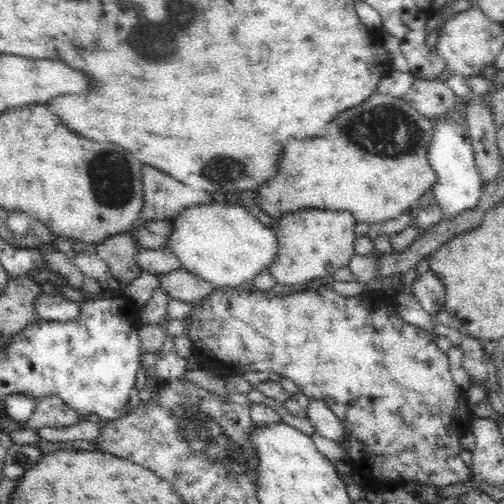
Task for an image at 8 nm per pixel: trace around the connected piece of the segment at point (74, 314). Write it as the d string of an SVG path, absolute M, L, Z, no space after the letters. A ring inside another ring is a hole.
M60 293L42 294L34 300L34 310L40 320L68 322L77 319L81 309L76 302Z

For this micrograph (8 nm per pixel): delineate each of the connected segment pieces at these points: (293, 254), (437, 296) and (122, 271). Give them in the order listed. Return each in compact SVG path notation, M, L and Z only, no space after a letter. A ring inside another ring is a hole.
M306 208L282 215L274 224L278 227L280 255L270 266L276 282L289 287L304 286L314 278L332 276L336 270L346 266L354 256L352 244L356 224L356 217L350 213L330 209Z
M427 271L418 275L411 284L412 296L417 298L424 310L436 315L445 306L446 287L437 273Z
M128 232L119 235L114 235L104 242L98 243L95 246L96 254L110 267L111 278L117 280L120 284L130 284L130 281L138 277L141 273L141 268L133 259L137 252L142 250L142 246L138 243L135 236L131 236Z

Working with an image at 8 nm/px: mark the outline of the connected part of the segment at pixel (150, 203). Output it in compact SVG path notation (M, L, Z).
M152 166L142 168L142 180L144 181L144 207L138 220L139 224L153 220L176 219L190 207L214 203L209 192L182 184L181 181L174 180L172 176Z

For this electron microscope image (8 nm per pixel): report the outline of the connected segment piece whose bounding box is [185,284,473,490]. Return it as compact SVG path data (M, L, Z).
M332 284L282 296L270 296L268 291L251 287L218 287L207 299L193 304L185 336L193 342L204 372L225 376L230 372L243 375L249 370L278 372L310 400L323 400L342 422L347 435L340 445L346 449L352 469L363 479L370 468L380 468L392 480L404 478L432 490L472 478L460 456L460 438L472 418L460 388L452 381L448 355L438 349L432 332L420 327L418 334L418 327L402 322L394 306L388 306L382 298L378 306L358 296L344 298Z

